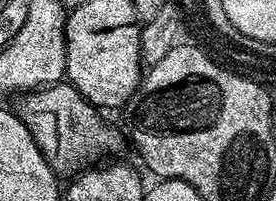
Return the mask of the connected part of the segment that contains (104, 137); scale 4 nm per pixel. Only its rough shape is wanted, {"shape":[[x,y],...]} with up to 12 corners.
{"shape":[[67,81],[27,91],[19,116],[57,175],[120,146]]}

